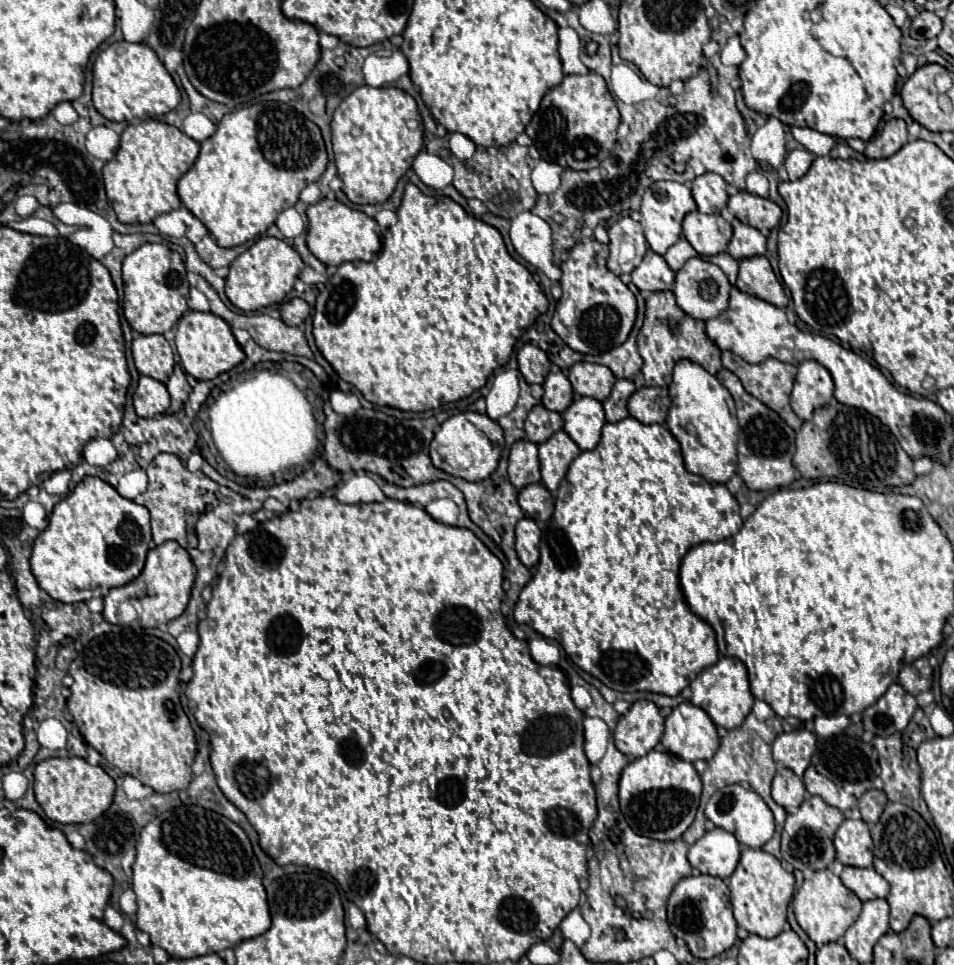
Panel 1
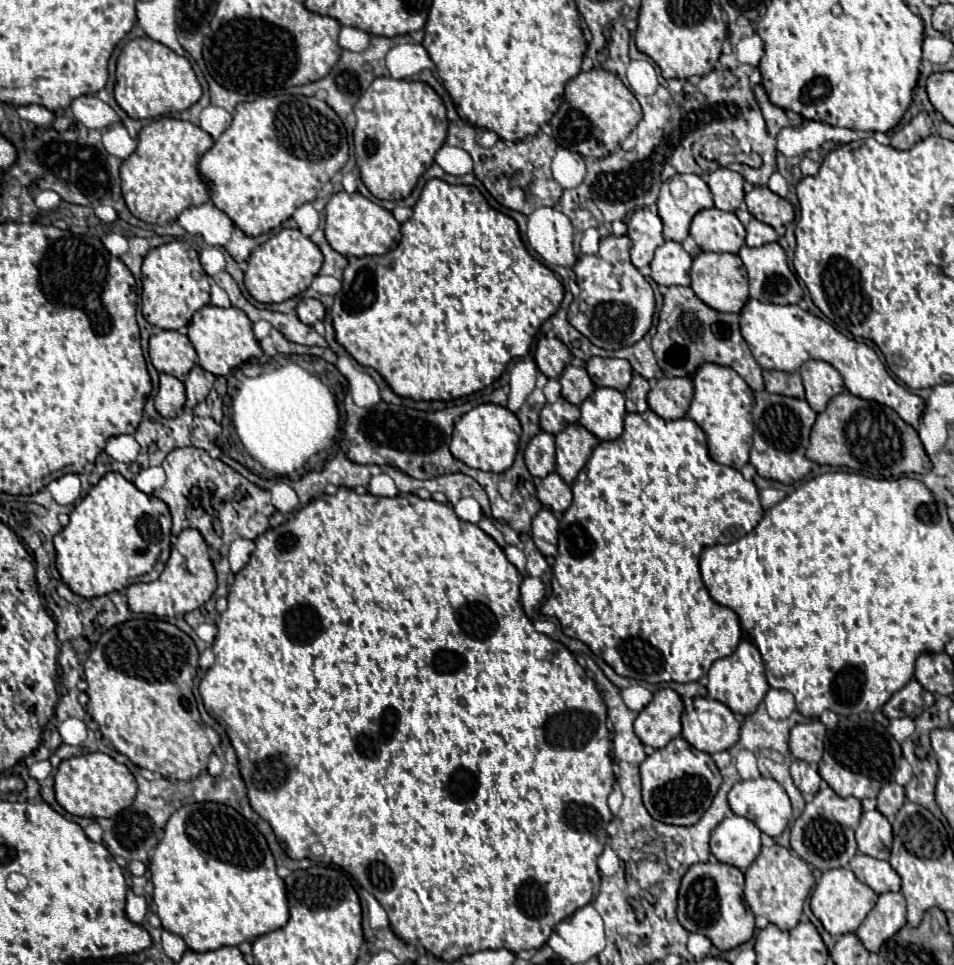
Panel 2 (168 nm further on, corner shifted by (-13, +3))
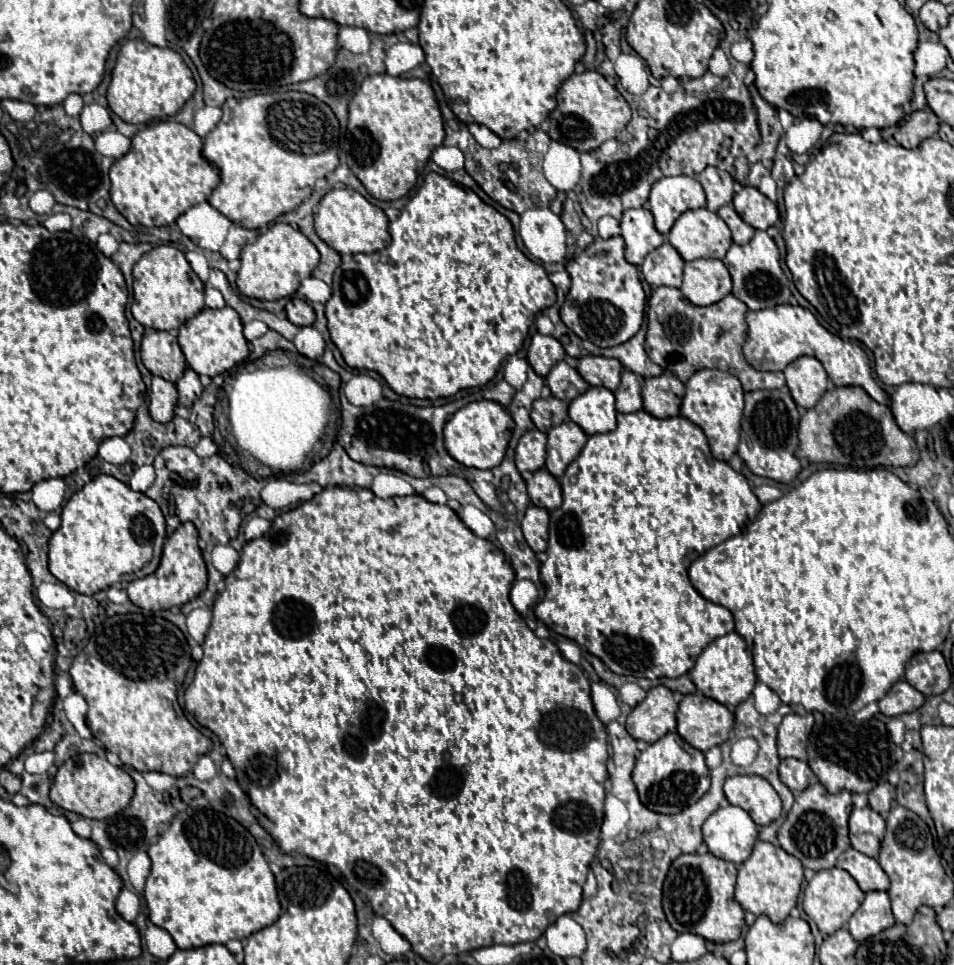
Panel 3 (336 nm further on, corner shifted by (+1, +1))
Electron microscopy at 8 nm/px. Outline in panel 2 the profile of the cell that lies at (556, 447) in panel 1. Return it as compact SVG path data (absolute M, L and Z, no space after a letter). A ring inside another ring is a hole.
M570 424L556 434L556 472L572 484L600 440L582 424Z

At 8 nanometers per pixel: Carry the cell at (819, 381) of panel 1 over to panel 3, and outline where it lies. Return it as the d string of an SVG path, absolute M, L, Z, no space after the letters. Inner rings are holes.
M800 356L784 370L786 386L794 402L802 408L812 408L828 390L828 374L814 356Z

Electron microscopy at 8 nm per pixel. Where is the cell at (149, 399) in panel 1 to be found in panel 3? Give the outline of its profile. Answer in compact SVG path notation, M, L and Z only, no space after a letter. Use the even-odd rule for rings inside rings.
M154 376L152 378L152 398L150 398L150 416L156 422L170 422L174 418L176 400L178 400L176 386L160 376Z

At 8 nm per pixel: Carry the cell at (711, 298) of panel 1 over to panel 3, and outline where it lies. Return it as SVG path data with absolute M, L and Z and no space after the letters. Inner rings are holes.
M692 260L684 266L682 294L696 306L710 306L732 292L732 278L722 260Z

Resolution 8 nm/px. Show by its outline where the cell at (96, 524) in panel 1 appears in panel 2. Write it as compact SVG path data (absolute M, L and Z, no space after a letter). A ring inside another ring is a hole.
M108 472L100 478L98 484L76 504L70 514L70 524L54 536L56 564L64 584L78 596L94 598L110 592L126 590L138 582L152 582L162 572L168 552L170 552L170 512L168 506L152 494L140 492L132 482L128 482L118 472Z

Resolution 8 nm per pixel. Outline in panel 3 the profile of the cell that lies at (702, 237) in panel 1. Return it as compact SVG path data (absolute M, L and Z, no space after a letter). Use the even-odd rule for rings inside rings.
M706 208L686 210L668 232L668 242L684 260L722 260L732 246L732 236L724 220Z

